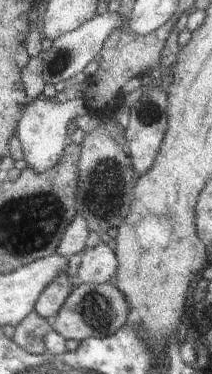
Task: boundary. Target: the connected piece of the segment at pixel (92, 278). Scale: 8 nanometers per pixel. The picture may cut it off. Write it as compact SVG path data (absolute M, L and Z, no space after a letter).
M106 243L88 246L78 271L81 284L102 284L113 282L117 273L117 260L113 249Z

